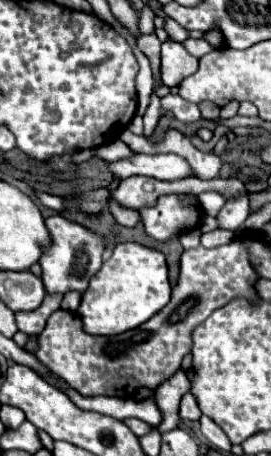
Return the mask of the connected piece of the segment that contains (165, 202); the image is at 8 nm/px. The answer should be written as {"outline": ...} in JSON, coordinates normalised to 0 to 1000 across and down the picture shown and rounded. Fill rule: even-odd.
{"outline":[[[627,425],[627,430],[590,430],[576,452],[517,461],[531,500],[546,518],[568,526],[620,526],[635,513],[672,509],[672,500],[701,504],[723,500],[738,487],[738,452],[723,430],[664,430],[664,425]],[[694,434],[701,447],[672,452],[664,439]]]}

